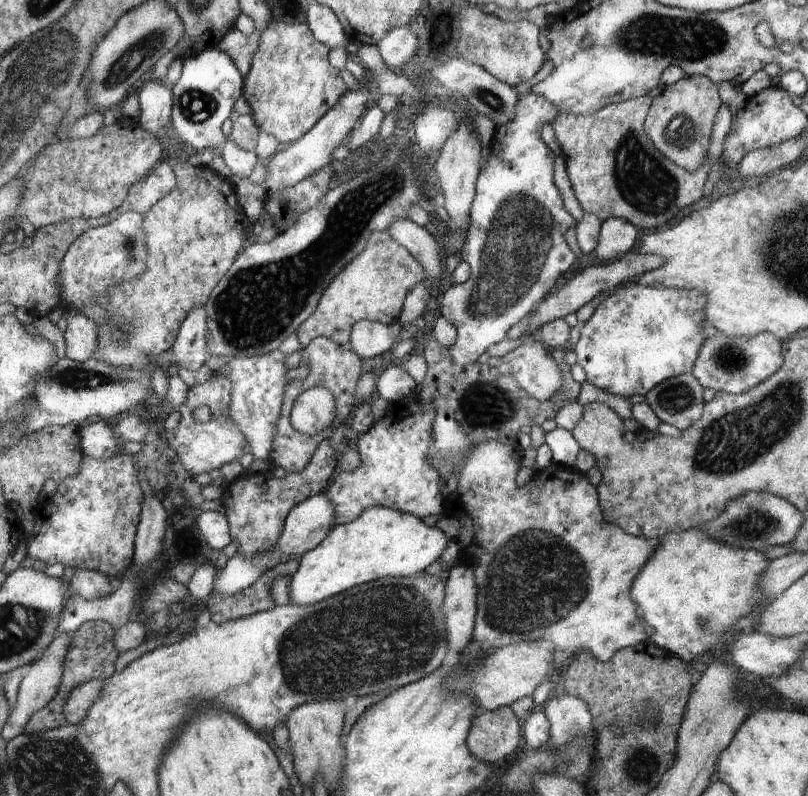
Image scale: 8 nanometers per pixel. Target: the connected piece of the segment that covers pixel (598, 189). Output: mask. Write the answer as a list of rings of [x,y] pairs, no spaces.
[[[646,95],[618,101],[587,115],[560,113],[550,122],[565,159],[574,198],[585,213],[595,214],[602,222],[622,217],[638,229],[660,228],[682,208],[688,208],[704,196],[707,175],[720,163],[723,140],[733,118],[724,104],[720,105],[713,122],[708,158],[700,168],[689,171],[668,160],[644,132],[643,124],[652,99]]]

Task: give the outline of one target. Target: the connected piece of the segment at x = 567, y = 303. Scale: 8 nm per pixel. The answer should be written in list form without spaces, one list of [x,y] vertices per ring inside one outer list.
[[[632,250],[617,258],[615,262],[610,264],[602,264],[602,266],[590,266],[582,272],[577,273],[572,280],[561,281],[557,286],[556,293],[550,292],[544,300],[541,300],[535,309],[528,315],[530,333],[536,334],[539,328],[547,322],[554,319],[564,319],[567,314],[576,312],[581,306],[588,304],[594,300],[599,294],[610,293],[618,287],[622,287],[629,281],[638,278],[645,272],[652,272],[660,268],[665,263],[665,258],[655,254],[642,254],[638,250]]]

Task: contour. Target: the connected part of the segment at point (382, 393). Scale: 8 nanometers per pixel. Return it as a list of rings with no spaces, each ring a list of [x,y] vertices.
[[[387,362],[377,374],[375,396],[389,403],[414,392],[417,382],[397,362]]]

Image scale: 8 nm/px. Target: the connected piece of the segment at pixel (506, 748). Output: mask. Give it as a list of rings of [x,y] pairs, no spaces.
[[[511,706],[482,711],[472,721],[467,747],[478,760],[496,766],[506,760],[520,742],[519,719]]]

